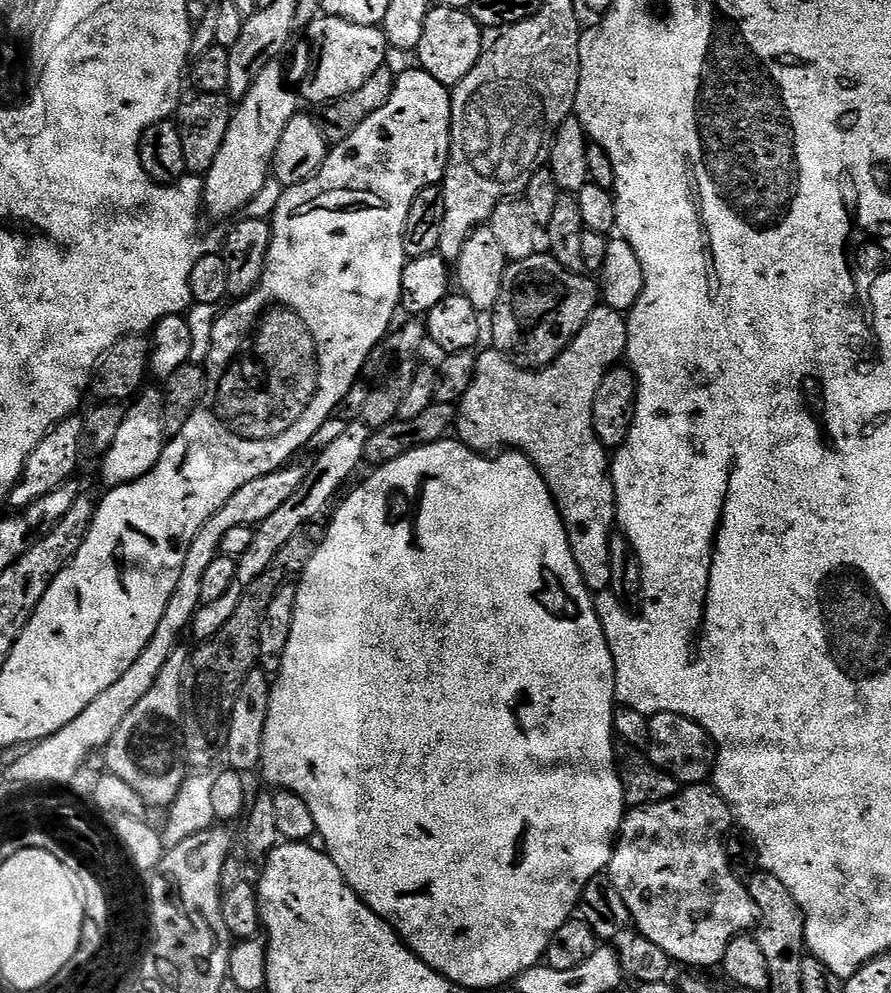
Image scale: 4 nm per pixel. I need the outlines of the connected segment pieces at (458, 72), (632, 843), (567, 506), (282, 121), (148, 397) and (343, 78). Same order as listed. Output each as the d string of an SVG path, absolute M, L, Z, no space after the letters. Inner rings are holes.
M429 7L426 26L422 29L422 42L418 42L414 56L420 59L419 67L430 73L445 88L456 87L478 62L481 52L485 51L486 40L483 40L480 24L471 11L463 8Z
M707 783L681 787L680 793L666 802L631 809L620 825L606 874L614 886L618 886L618 894L622 894L622 902L626 902L630 910L634 928L636 924L635 931L650 938L654 946L666 950L677 965L689 964L692 968L720 966L731 940L751 933L760 919L760 911L748 893L747 883L737 875L728 859L726 841L733 828L728 804L715 787Z
M597 306L590 314L586 326L582 326L566 351L548 367L539 370L518 368L514 361L507 360L500 352L487 351L477 355L470 390L466 390L458 402L454 421L455 435L460 443L474 452L492 454L497 450L515 450L528 457L528 461L540 471L556 503L556 509L560 511L574 562L578 562L578 570L588 591L593 594L607 593L612 588L612 567L608 555L610 538L617 527L616 495L610 471L610 452L596 436L592 411L594 394L598 394L602 378L606 378L608 371L625 359L628 351L628 321L625 313Z
M273 62L254 78L254 86L246 94L246 98L235 105L230 122L230 130L226 130L226 142L222 142L222 150L218 150L218 158L214 158L214 166L203 177L204 181L204 207L203 211L208 212L218 219L224 220L227 216L235 217L247 209L248 204L262 190L262 186L270 179L272 159L278 150L278 138L282 138L282 130L286 130L286 122L295 116L298 111L298 96L284 85L283 63Z
M145 387L139 393L138 399L125 411L122 426L118 426L118 435L114 437L114 446L104 453L100 464L100 476L108 483L109 489L114 489L120 484L129 484L146 475L156 466L158 458L164 452L166 433L164 430L164 402L159 387Z
M320 14L307 25L306 32L316 61L305 74L298 92L313 106L328 104L346 94L354 94L354 90L360 89L370 77L378 74L380 68L385 67L387 60L384 59L390 55L388 39L380 26L358 26L358 22L348 22L346 18Z

